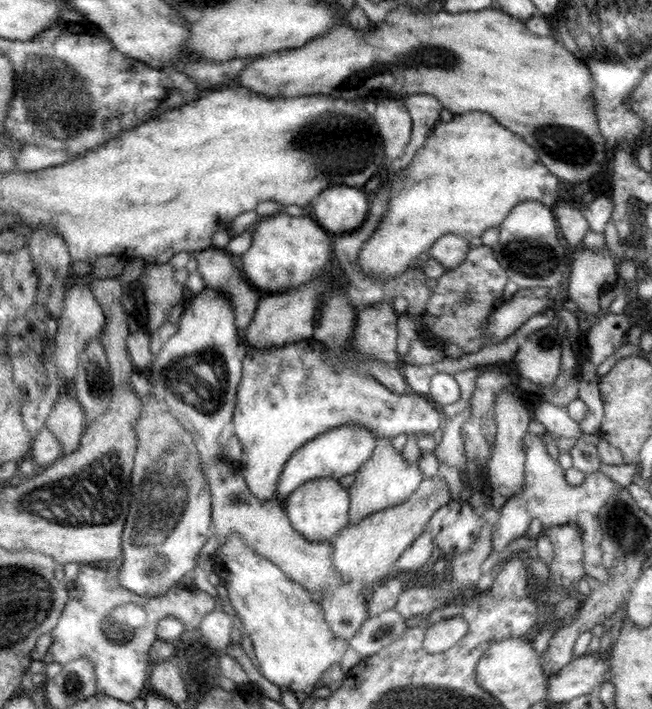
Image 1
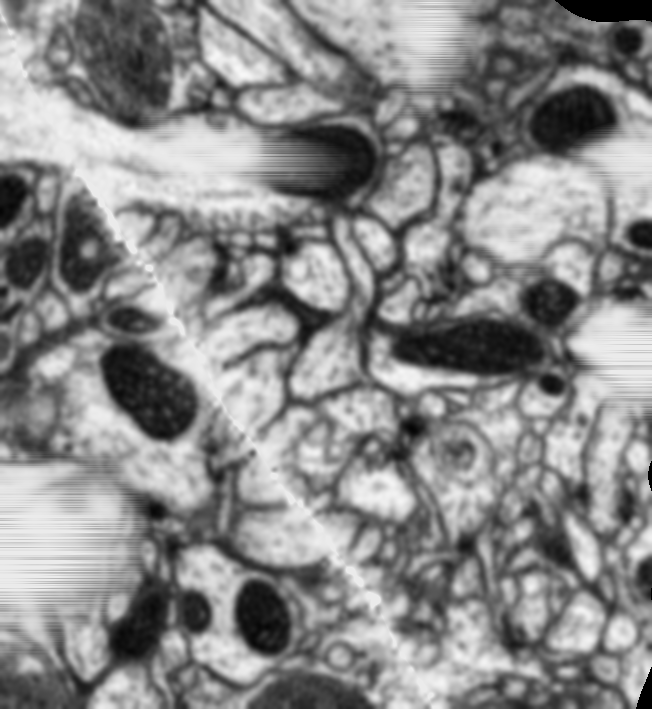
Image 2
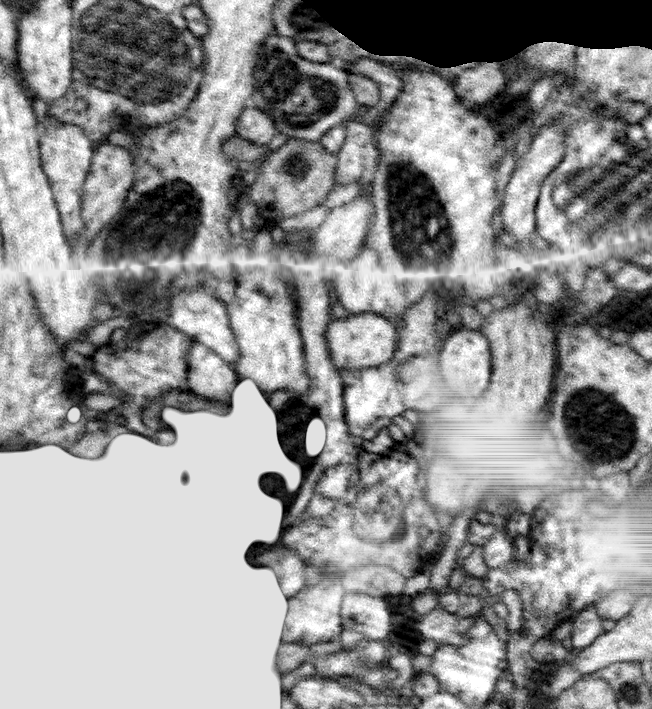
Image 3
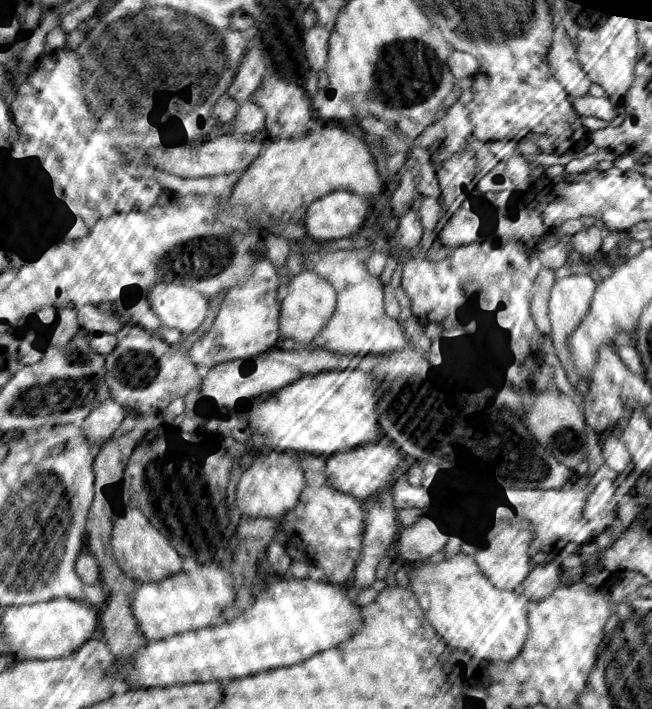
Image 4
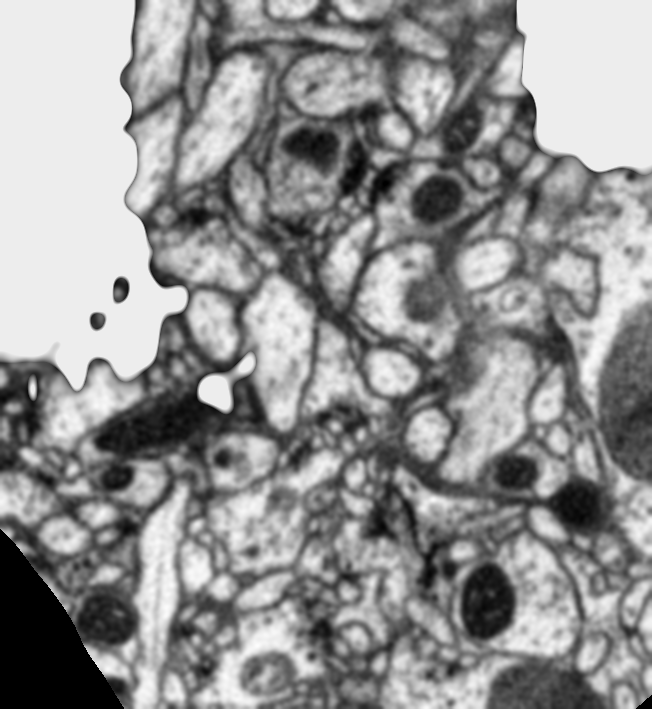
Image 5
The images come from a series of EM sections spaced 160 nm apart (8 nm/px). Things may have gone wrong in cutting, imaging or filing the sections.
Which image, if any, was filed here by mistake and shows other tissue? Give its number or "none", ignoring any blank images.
none

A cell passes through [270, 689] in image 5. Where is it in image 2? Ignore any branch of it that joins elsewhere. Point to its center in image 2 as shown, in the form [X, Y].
[578, 631]

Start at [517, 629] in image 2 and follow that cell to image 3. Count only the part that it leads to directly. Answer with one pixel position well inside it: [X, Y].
[440, 625]

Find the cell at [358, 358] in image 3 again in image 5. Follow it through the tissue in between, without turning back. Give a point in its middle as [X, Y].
[389, 373]

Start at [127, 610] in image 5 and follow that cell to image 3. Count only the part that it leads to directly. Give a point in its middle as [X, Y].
[308, 693]

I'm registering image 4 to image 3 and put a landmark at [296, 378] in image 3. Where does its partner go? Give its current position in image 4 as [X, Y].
[343, 390]

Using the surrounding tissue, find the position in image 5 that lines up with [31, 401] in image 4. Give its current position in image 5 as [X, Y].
[482, 90]

